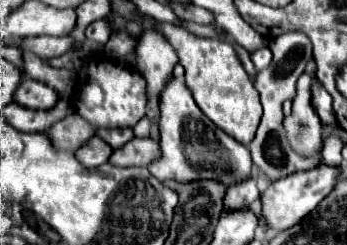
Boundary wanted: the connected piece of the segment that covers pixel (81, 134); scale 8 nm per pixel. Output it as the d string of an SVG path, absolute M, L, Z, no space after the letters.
M71 113L63 121L59 121L59 125L53 125L47 131L47 135L51 137L51 141L55 141L57 149L77 151L81 145L85 145L95 135L95 131L97 131L95 125L87 123L81 115Z

